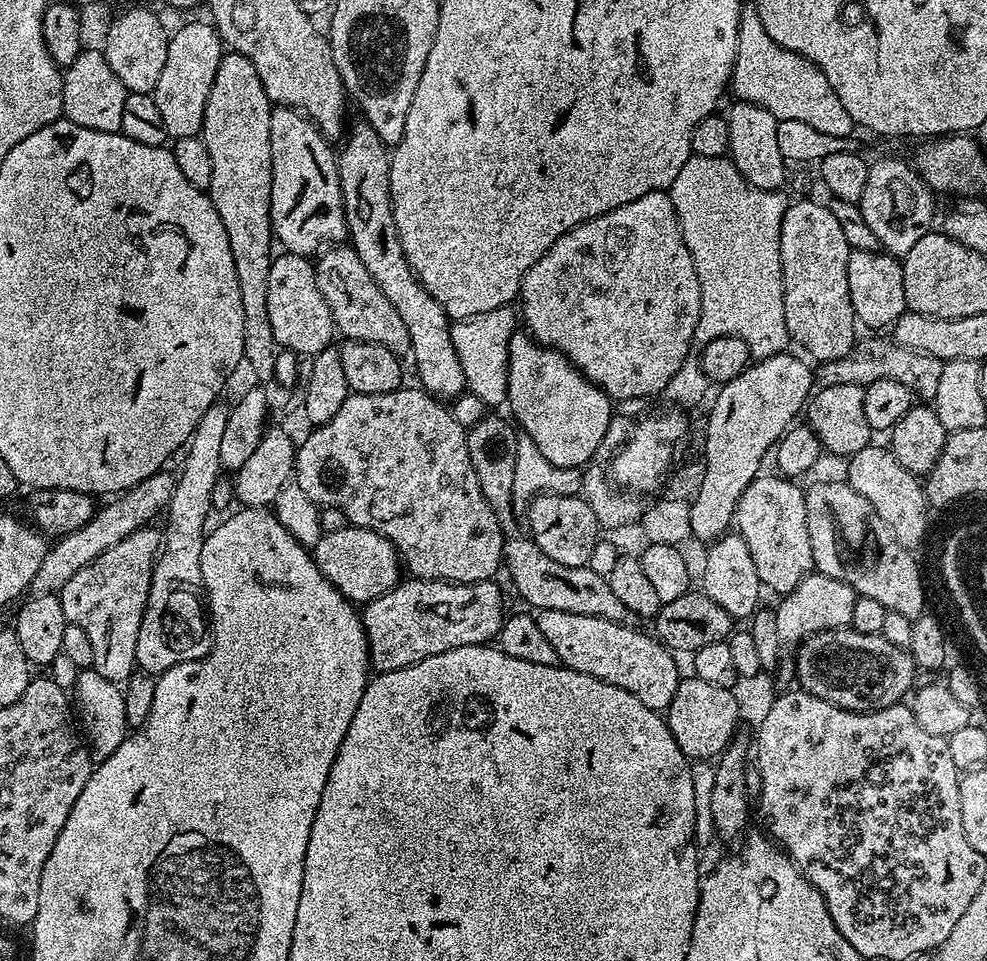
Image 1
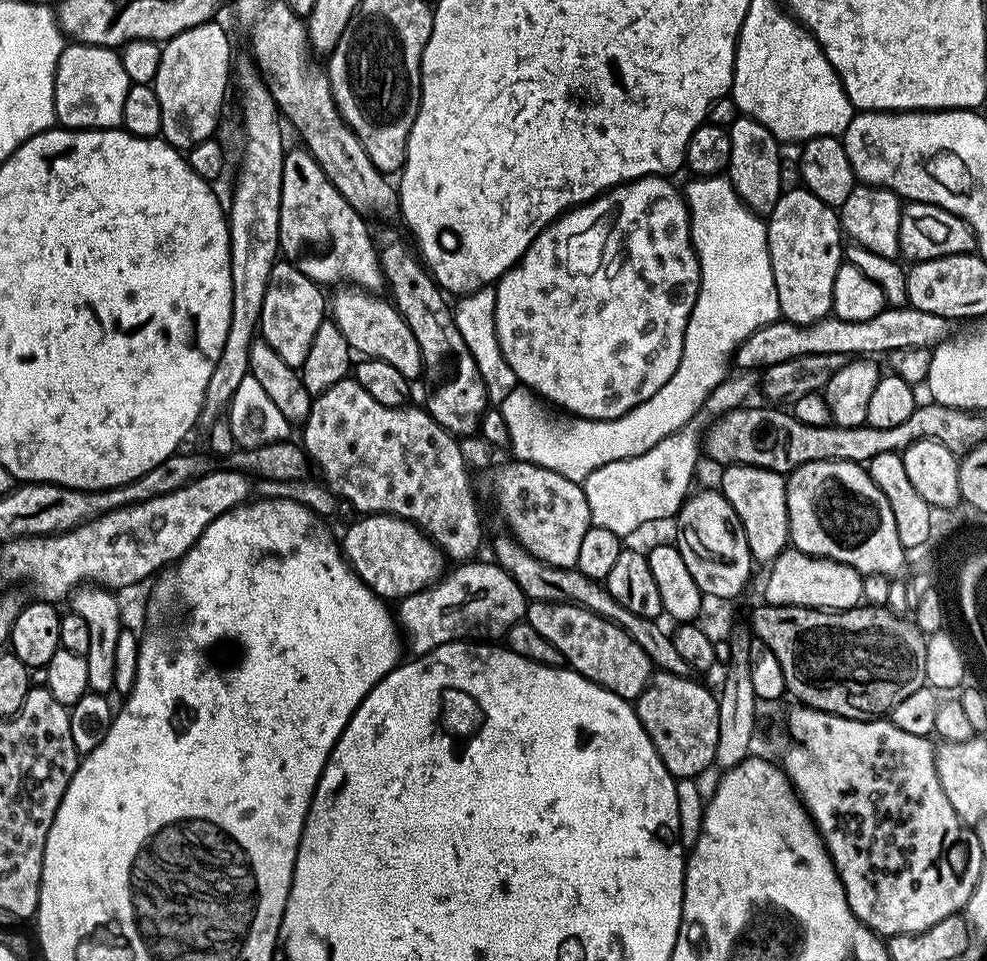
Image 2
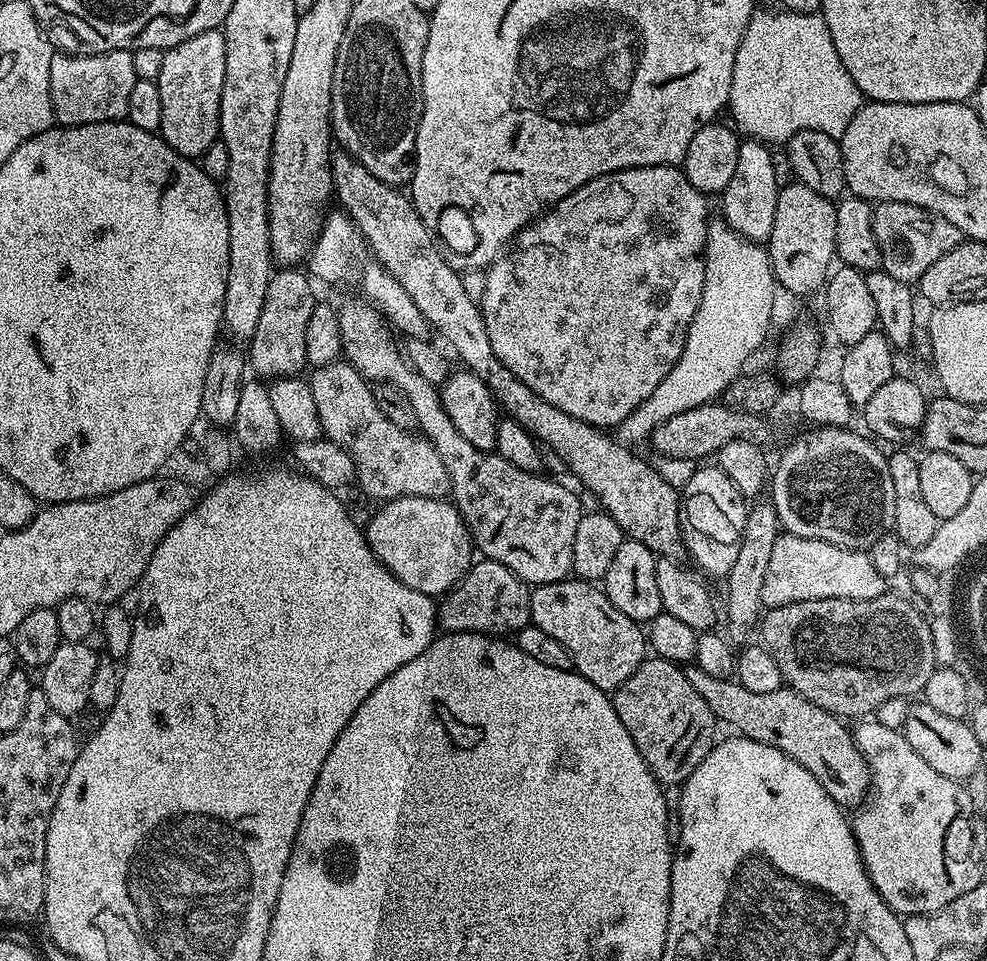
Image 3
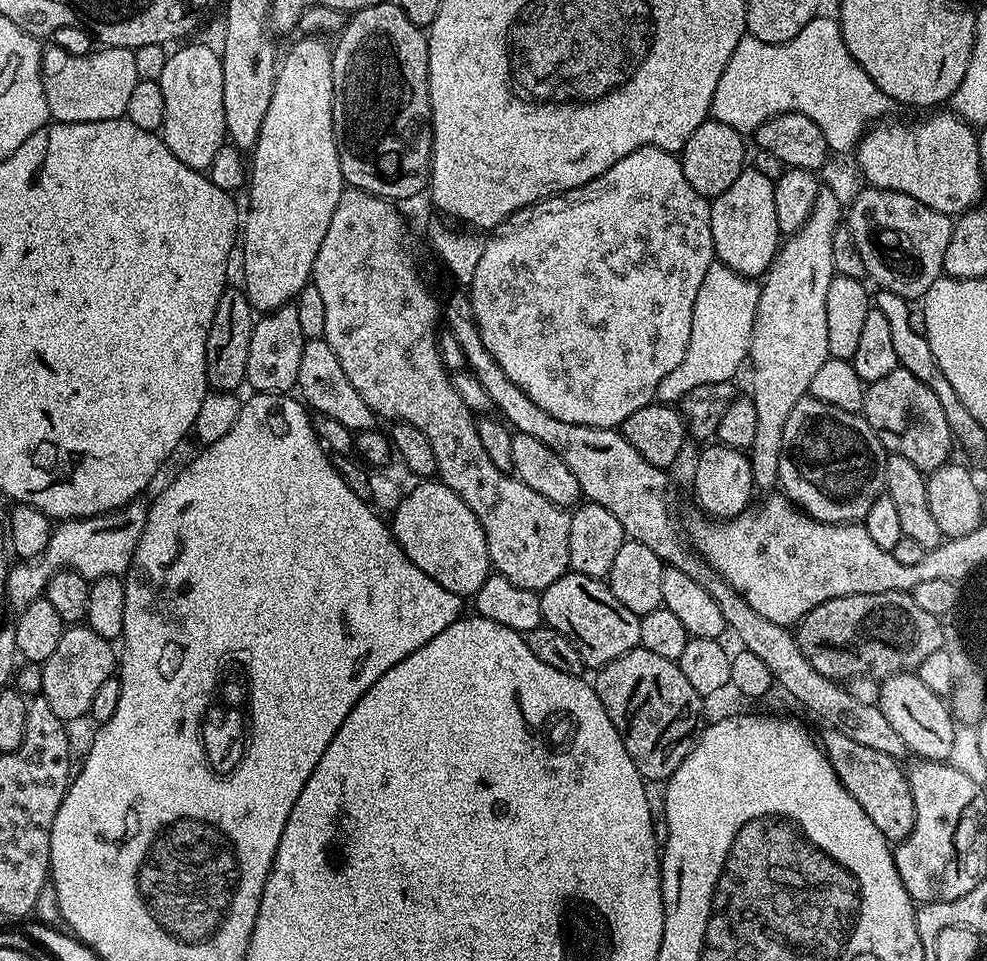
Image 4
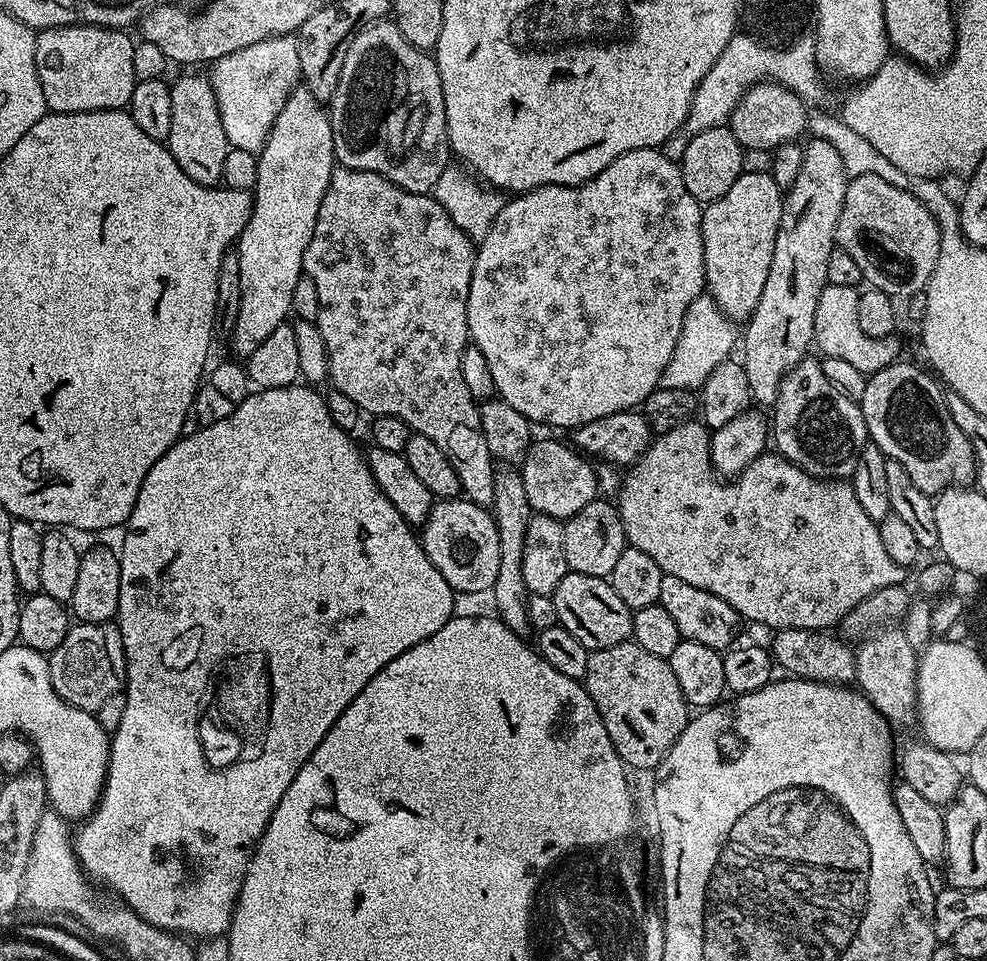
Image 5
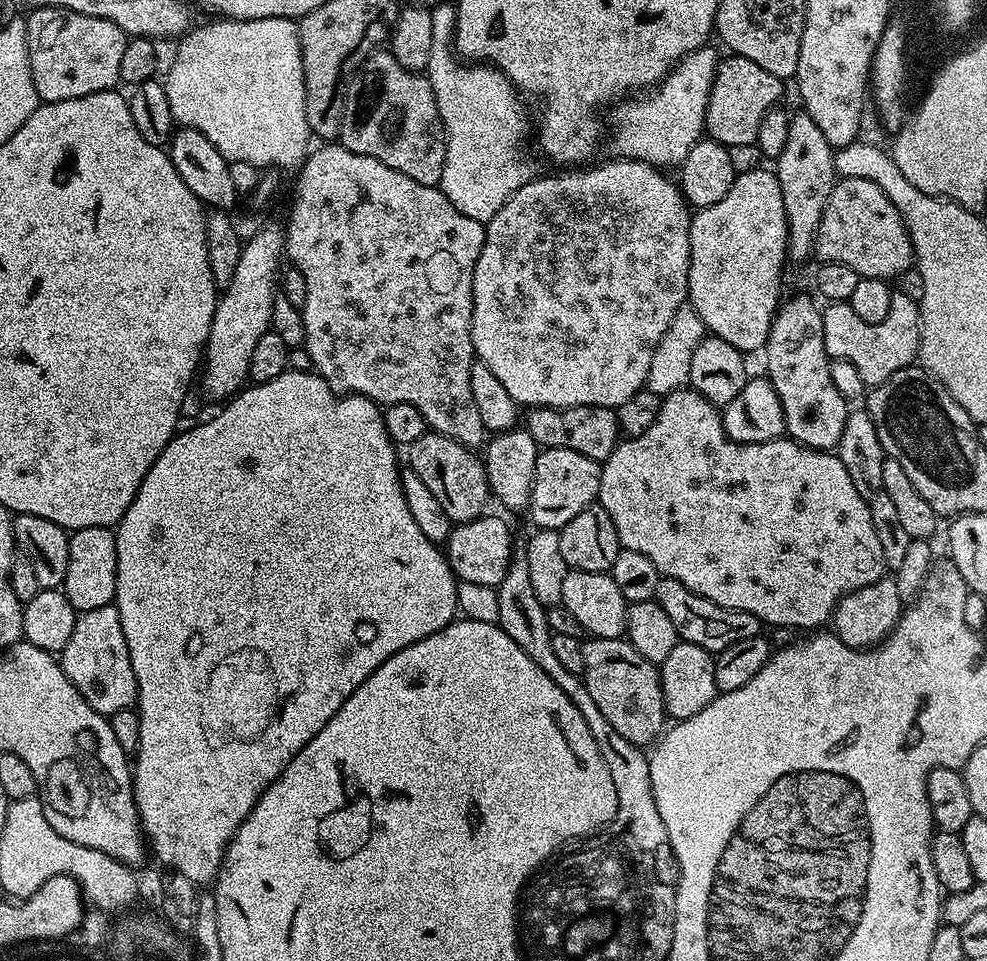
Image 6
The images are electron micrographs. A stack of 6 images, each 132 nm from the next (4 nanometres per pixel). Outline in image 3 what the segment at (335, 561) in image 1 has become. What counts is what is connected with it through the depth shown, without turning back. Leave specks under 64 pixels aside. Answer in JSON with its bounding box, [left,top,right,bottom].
[366,496,474,598]

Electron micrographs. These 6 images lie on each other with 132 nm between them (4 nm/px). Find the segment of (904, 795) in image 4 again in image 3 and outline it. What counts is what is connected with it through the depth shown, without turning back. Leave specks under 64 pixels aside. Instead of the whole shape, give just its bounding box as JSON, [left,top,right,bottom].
[684,666,872,808]

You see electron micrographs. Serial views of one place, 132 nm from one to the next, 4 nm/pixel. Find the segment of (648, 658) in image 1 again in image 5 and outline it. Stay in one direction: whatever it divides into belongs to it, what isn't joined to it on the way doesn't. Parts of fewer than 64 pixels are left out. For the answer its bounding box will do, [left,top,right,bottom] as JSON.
[551,570,633,650]

